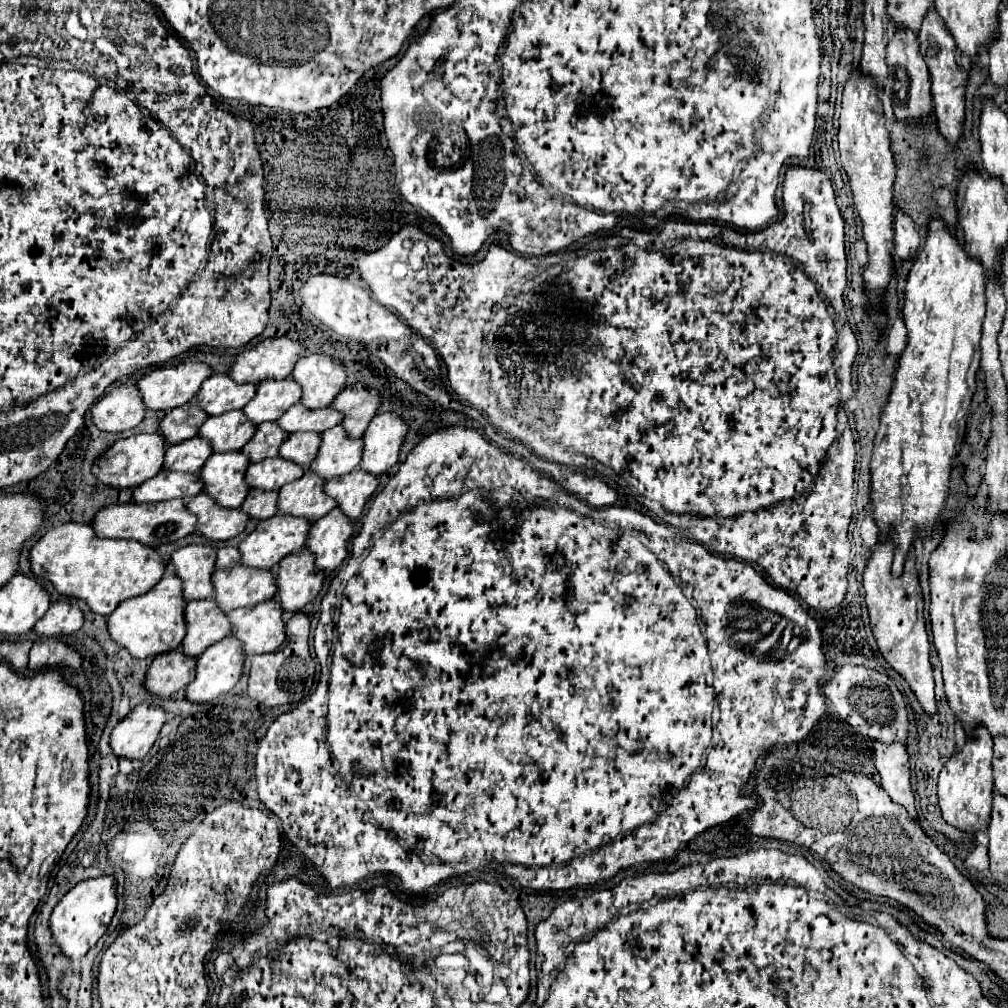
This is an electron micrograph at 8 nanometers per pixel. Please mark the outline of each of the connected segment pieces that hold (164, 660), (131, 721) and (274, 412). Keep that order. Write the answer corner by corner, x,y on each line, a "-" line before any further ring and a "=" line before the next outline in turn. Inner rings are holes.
181,650
161,654
151,662
147,670
145,688
151,694
169,698
175,692
183,692
189,686
189,682
195,678
195,668
197,668
197,658
185,658
=
155,704
135,706
111,732
111,748
117,756
143,758
155,744
165,724
165,710
=
293,378
263,380
257,386
257,394
253,402
249,402
243,408
243,412
253,424
261,424
261,422
281,418
281,414
285,414
285,410
289,410
289,406
297,404
299,400
301,400
301,386
-
263,418
269,418
269,420
263,420

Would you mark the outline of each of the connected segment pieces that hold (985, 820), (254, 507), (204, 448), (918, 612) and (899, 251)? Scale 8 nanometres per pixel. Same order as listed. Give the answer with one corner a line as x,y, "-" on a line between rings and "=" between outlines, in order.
977,728
977,738
967,738
963,750
955,754
941,770
937,784
937,800
947,824
965,834
987,830
993,806
993,774
991,774
993,740
985,728
=
253,488
253,490
247,494
247,498
245,498
241,510
247,512
251,518
267,520
267,518
271,518
273,514
277,514
277,498
279,498
277,492
267,492
267,490
257,490
257,488
=
201,436
169,446
165,454
165,468
175,472
199,472
205,460
213,454
209,442
=
889,542
877,544
877,550
871,554
869,564
863,572
863,588
865,588
865,604
869,610
869,624
873,636
877,640
879,654
887,660
887,664
907,680
913,694
917,696
921,708
927,716
933,716
937,710
933,696
933,674
929,662
929,638
925,630
923,618
923,594
915,570
915,552
909,554
905,562
905,572
901,578
893,578
891,574
893,546
=
897,210
895,216
895,256
899,256
901,260
911,260
917,250
921,246
921,238
919,232
913,224
913,220
903,214
901,210

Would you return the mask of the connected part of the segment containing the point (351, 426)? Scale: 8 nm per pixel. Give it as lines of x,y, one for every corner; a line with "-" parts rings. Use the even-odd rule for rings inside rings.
357,382
357,384
347,386
343,392
339,392
331,408
345,414
345,420
341,424
345,426
347,434
353,438
361,438
371,418
375,416
379,404
381,400
379,400
377,388

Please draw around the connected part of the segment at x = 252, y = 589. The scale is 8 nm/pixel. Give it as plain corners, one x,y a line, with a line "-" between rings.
245,564
215,570
215,600
223,612
255,606
277,592
277,580
271,570
249,570

